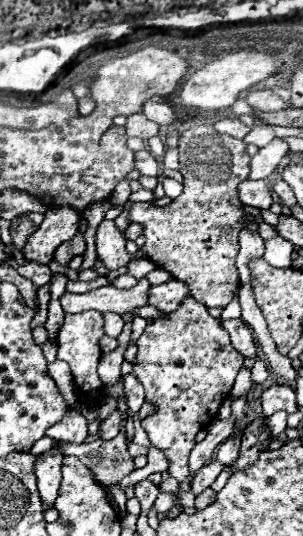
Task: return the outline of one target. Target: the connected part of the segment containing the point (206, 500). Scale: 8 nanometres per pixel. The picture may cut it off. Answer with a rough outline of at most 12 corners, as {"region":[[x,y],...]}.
{"region":[[208,488],[196,496],[195,508],[203,510],[212,504],[216,492]]}

